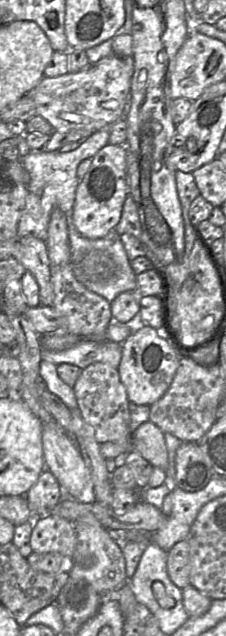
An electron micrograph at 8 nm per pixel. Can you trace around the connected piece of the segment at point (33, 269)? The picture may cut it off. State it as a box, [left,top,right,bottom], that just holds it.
[17,235,53,305]

